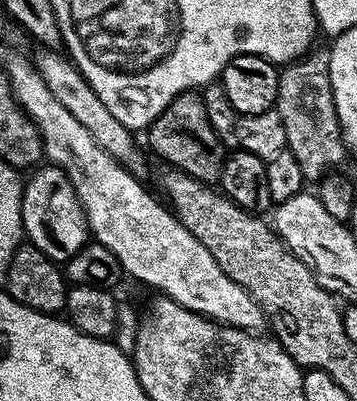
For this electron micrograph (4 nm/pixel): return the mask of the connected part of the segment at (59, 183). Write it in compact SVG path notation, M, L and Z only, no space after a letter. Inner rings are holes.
M41 166L33 174L34 176L30 180L24 181L21 189L24 239L35 245L43 254L47 254L47 258L58 262L67 261L81 247L90 243L91 233L85 211L67 178L67 174L61 168Z

